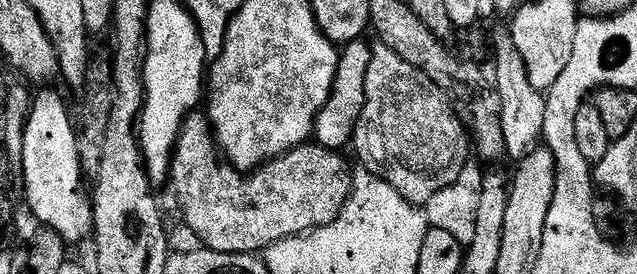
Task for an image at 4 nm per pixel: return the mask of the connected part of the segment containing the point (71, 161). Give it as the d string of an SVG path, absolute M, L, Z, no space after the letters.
M56 93L36 95L32 100L32 108L28 111L28 120L24 126L22 137L22 161L19 166L24 170L24 199L32 210L32 215L41 224L41 228L56 234L65 244L84 243L93 238L92 200L84 195L86 176L78 161L78 145L76 144L77 128L74 119L68 116L68 107L62 96Z

